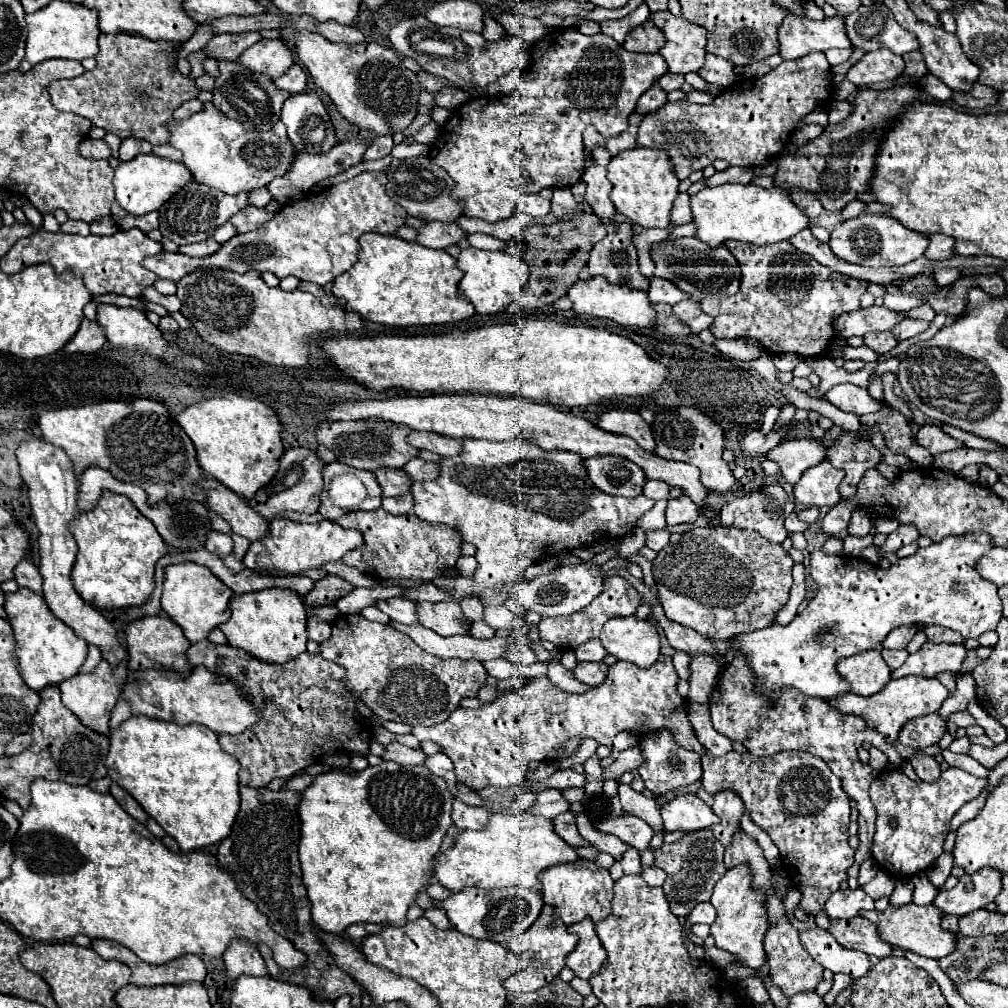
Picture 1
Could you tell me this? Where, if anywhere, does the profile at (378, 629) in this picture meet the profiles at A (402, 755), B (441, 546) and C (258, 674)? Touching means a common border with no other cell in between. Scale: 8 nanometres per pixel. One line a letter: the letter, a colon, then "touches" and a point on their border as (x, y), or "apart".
A: apart
B: apart
C: touches (344, 673)

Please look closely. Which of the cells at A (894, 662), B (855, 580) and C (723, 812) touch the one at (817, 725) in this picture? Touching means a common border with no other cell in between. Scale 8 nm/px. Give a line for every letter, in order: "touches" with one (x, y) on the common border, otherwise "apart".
A: apart
B: touches (781, 691)
C: apart

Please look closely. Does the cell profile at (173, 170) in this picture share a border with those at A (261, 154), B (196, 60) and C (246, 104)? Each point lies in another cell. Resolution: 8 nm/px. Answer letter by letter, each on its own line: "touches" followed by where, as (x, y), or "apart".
A: touches (187, 169)
B: apart
C: apart

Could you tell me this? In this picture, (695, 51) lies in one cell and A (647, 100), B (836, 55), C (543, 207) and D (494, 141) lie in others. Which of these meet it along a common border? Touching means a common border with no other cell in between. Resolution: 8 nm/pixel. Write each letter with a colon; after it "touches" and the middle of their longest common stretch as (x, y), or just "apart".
A: apart
B: apart
C: apart
D: touches (664, 61)

